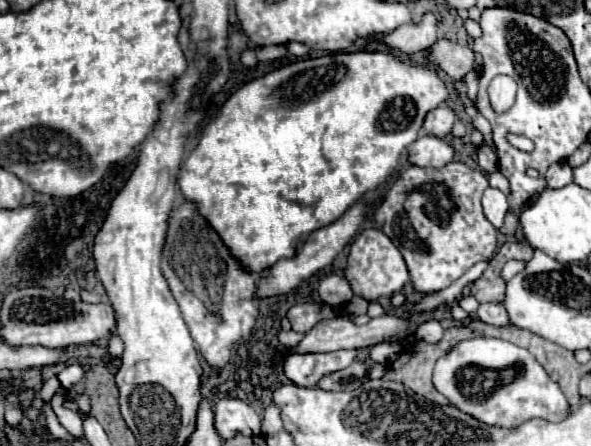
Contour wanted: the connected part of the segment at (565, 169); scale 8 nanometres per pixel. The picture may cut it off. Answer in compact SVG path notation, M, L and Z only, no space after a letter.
M568 162L552 164L548 168L548 172L546 172L546 182L548 182L548 188L562 188L562 186L574 182L572 166Z

